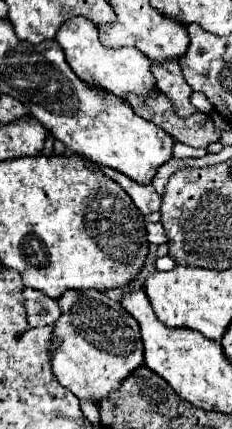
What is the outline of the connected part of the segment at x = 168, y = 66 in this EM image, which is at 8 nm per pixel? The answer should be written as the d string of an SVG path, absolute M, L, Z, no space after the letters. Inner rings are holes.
M169 60L161 66L151 64L151 72L157 80L157 88L169 96L169 100L173 102L173 108L177 112L179 118L187 118L195 112L199 112L193 104L191 104L191 86L183 80L181 68L177 64L177 60Z

